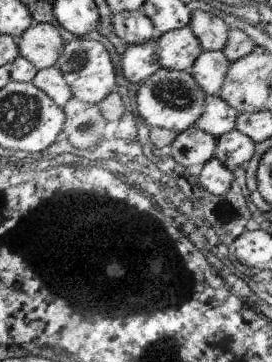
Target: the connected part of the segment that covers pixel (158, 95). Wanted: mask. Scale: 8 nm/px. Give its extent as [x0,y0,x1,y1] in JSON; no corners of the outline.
[135,67,206,134]

